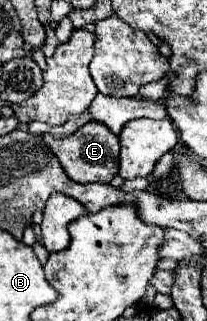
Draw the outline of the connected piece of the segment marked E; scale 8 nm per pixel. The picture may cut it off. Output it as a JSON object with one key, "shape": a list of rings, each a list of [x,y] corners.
{"shape":[[[87,122],[67,138],[51,140],[49,150],[61,162],[65,174],[75,182],[103,182],[111,184],[113,176],[119,174],[119,138],[113,136],[103,124]]]}

